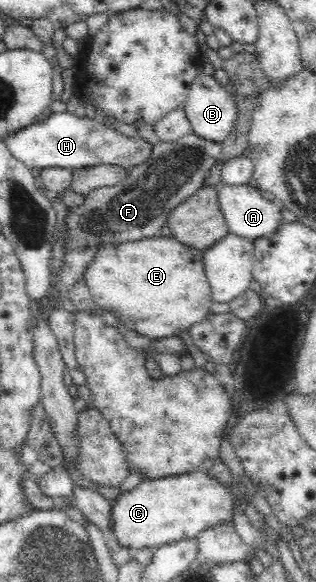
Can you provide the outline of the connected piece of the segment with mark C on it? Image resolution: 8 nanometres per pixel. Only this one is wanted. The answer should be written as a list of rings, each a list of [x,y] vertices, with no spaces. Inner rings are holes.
[[[197,469],[187,474],[171,475],[158,479],[142,479],[132,490],[120,493],[116,503],[112,506],[112,534],[116,536],[116,541],[120,542],[130,550],[130,555],[134,555],[140,548],[152,548],[156,550],[159,545],[178,543],[180,539],[194,539],[202,533],[206,527],[214,527],[232,521],[236,503],[240,503],[242,509],[250,505],[252,493],[264,496],[266,488],[260,488],[250,476],[243,476],[242,481],[233,481],[230,485],[221,483],[216,477],[209,477],[207,471]]]

